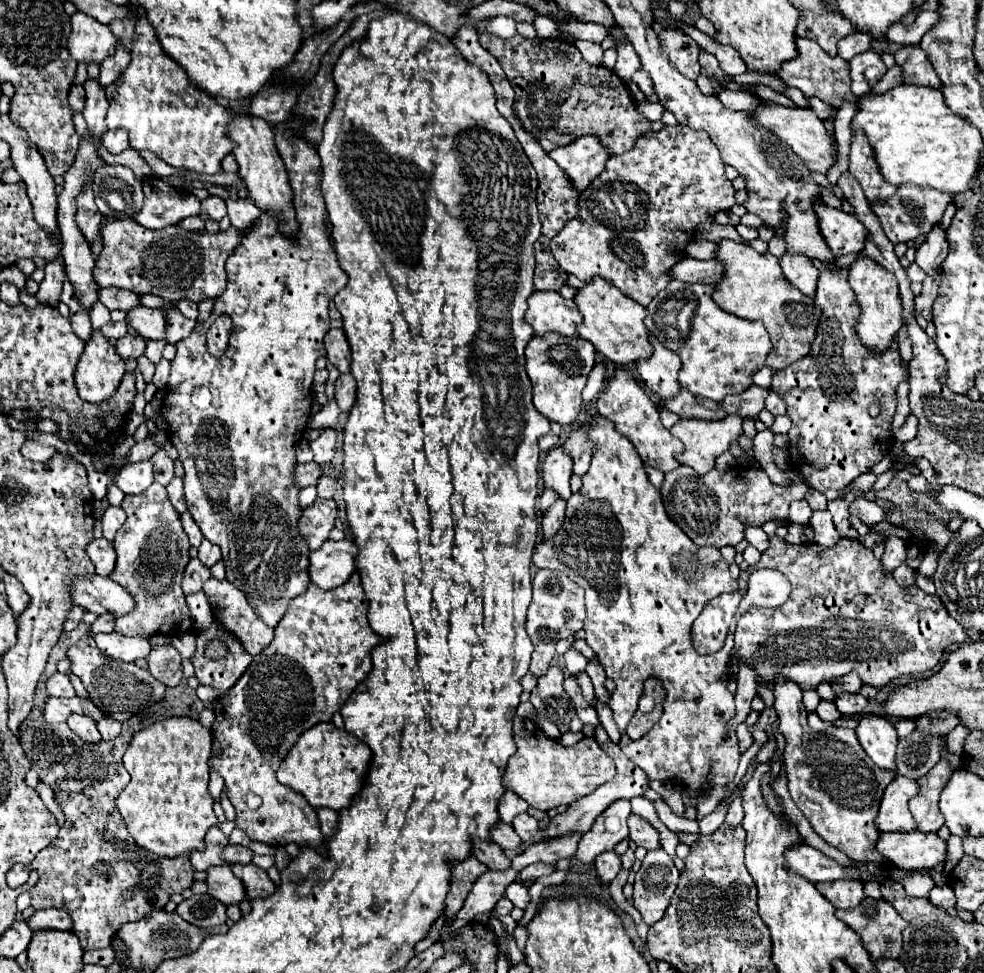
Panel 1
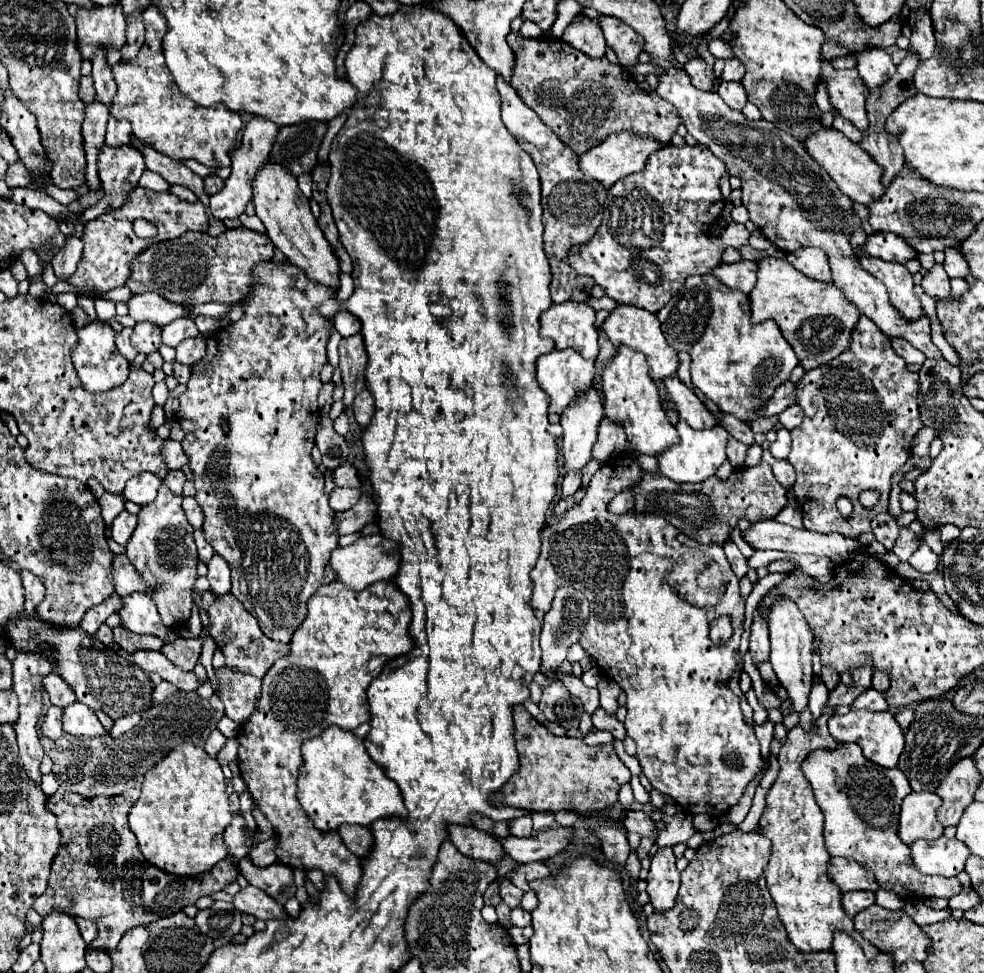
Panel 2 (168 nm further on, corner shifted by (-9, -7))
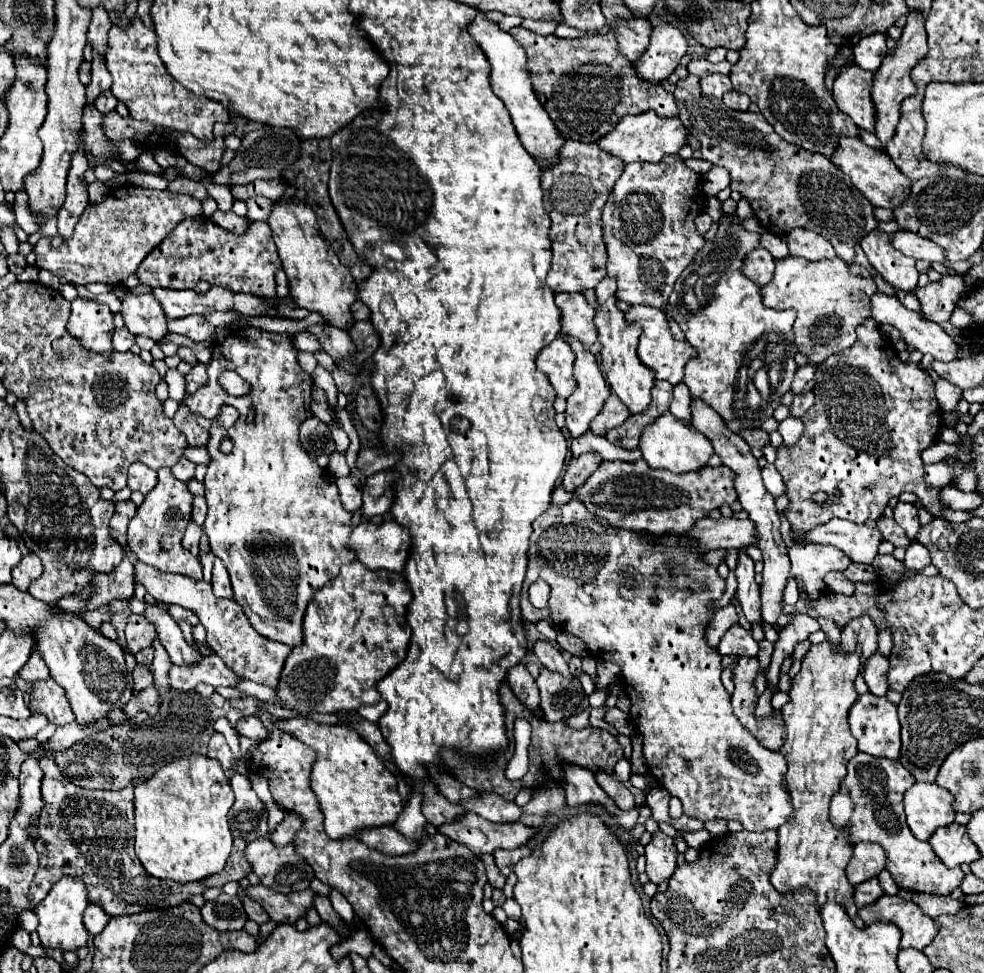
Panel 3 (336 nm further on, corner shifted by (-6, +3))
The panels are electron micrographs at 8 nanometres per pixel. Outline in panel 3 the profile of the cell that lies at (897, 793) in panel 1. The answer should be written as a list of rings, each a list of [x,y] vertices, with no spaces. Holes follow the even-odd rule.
[[[916,781],[914,787],[904,793],[904,811],[912,835],[920,841],[928,841],[936,827],[954,821],[952,795],[936,783]]]

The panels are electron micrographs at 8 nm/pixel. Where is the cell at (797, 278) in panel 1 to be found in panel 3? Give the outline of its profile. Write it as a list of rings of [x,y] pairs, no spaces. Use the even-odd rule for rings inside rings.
[[[794,229],[788,233],[788,251],[792,257],[802,257],[808,261],[836,257],[830,241],[810,229]]]

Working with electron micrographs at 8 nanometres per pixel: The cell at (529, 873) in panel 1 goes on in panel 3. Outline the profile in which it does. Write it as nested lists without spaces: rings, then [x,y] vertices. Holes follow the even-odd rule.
[[[520,847],[520,849],[514,849],[514,851],[506,851],[506,849],[498,849],[494,851],[494,859],[498,863],[498,869],[508,877],[510,875],[510,865],[516,863],[516,859],[522,859],[530,855],[530,847]]]

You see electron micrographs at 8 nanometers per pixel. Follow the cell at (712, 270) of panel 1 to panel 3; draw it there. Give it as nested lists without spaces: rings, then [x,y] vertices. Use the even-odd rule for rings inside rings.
[[[758,247],[746,255],[746,261],[742,265],[742,273],[748,279],[752,279],[754,283],[766,285],[774,275],[774,257],[766,249]]]

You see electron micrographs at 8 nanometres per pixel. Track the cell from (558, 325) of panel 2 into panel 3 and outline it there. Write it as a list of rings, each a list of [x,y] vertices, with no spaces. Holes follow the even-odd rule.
[[[558,293],[556,305],[562,311],[562,335],[582,341],[590,353],[598,355],[600,341],[592,321],[596,311],[588,305],[586,297],[582,293]]]

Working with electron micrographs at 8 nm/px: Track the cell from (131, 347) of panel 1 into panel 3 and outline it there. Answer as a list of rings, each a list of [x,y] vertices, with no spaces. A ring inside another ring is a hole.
[[[136,295],[136,297],[126,297],[122,301],[122,317],[130,333],[150,337],[154,341],[162,339],[166,335],[166,315],[158,301],[150,295]]]

